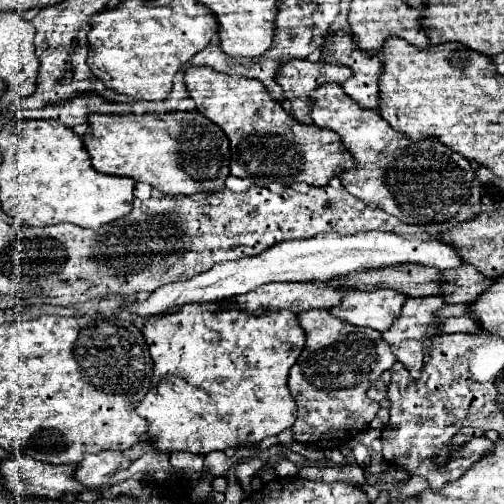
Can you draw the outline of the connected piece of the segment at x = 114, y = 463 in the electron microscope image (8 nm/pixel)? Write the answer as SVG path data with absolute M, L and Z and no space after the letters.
M101 451L83 457L77 469L77 479L85 487L99 487L105 485L115 475L115 471L127 469L129 465L131 461L123 451Z

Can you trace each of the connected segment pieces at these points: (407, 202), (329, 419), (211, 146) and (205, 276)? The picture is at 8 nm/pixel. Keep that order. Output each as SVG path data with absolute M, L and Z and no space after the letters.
M323 85L311 97L315 101L311 109L313 123L335 131L357 161L357 169L341 173L343 187L357 199L383 209L403 223L433 225L455 217L467 203L467 197L471 197L475 169L465 157L447 149L437 139L409 141L403 133L393 131L377 111L359 107L343 93L341 85Z
M309 309L299 313L307 341L289 371L289 389L297 403L297 419L291 427L293 439L317 449L331 449L337 441L351 439L357 431L377 417L379 403L367 391L373 381L395 363L391 345L383 341L375 329L347 325L339 317L331 317L329 309Z
M201 113L165 115L89 115L91 131L83 137L91 163L99 173L145 181L165 195L221 191L229 177L227 135Z
M367 231L367 233L355 233L355 235L341 235L341 233L323 233L309 239L291 239L281 241L279 245L273 245L271 249L265 249L263 253L255 257L243 257L235 261L225 261L219 265L213 265L213 269L199 273L187 281L169 283L143 303L127 305L125 311L137 313L141 317L161 315L169 313L173 309L179 309L185 303L197 303L197 301L219 301L233 295L249 293L251 289L257 289L267 283L309 283L309 281L333 281L337 277L345 277L359 271L373 271L373 269L385 269L401 263L417 263L427 265L435 269L459 269L465 261L459 257L459 249L453 245L447 245L439 239L415 239L413 235L401 237L387 231Z

